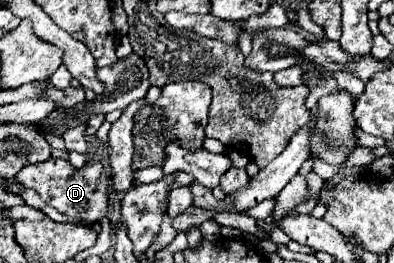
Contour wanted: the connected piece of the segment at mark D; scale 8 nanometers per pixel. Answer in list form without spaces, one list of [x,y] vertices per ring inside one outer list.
[[[54,159],[38,164],[28,164],[16,173],[16,181],[34,189],[46,205],[52,205],[60,213],[80,219],[84,223],[98,223],[108,215],[108,195],[112,189],[112,171],[104,163],[86,163],[82,169],[74,169],[66,159]]]

